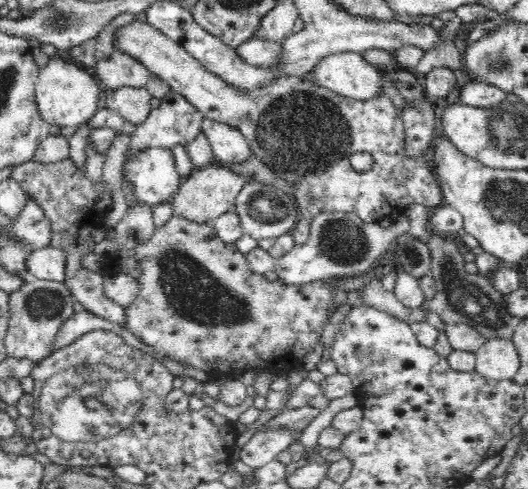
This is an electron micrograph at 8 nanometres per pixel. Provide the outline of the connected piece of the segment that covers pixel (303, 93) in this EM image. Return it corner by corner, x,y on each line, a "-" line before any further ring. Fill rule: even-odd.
135,19
131,24
127,26
121,26
115,31
115,39
113,45
115,49
121,50
123,53
131,56
131,59
139,61
140,64
143,64
152,75
156,75
160,79
163,79
173,91
178,92
180,95
183,95
199,112
202,112
207,119
215,120
216,122
223,122
236,130
239,130
244,136
247,142
249,142
249,147
251,147
251,152
253,155
259,157
269,168
273,169
273,172
277,173
285,181
295,183
297,190
291,194
292,199
295,201
298,208
298,220
295,226
293,226
291,235
295,239
295,244
303,246
307,240
309,240
309,224
313,222
313,218
321,212
350,212
355,213
363,222
367,224
375,224
385,216
390,216
395,214
395,212
401,212
409,204
417,202
423,204
426,207
436,208
443,204
443,193
441,193
441,187
439,187
439,179
433,173
430,162
430,148
427,153
423,153
421,156
411,157
407,155
405,151
405,140
406,140
406,129
404,126
404,121
402,118
402,111
399,111
395,104
391,101
389,96
386,96
384,93
381,93
379,96
369,100
357,100
352,98
347,98
329,90
328,88
319,86
315,81
311,82
307,79
301,79
297,76
281,76
273,82
269,82
267,86
263,88
257,88
253,92
247,92
247,94
241,94
238,90
235,90
232,86
229,86
224,80
221,80
218,76
208,72
199,61
197,61
183,46
180,46
178,43
175,43
174,40
168,39
167,36
164,36
159,30
152,28
147,22
140,22
-
356,152
369,152
374,158
374,163
370,170
364,172
357,172
351,163
349,162
349,157

